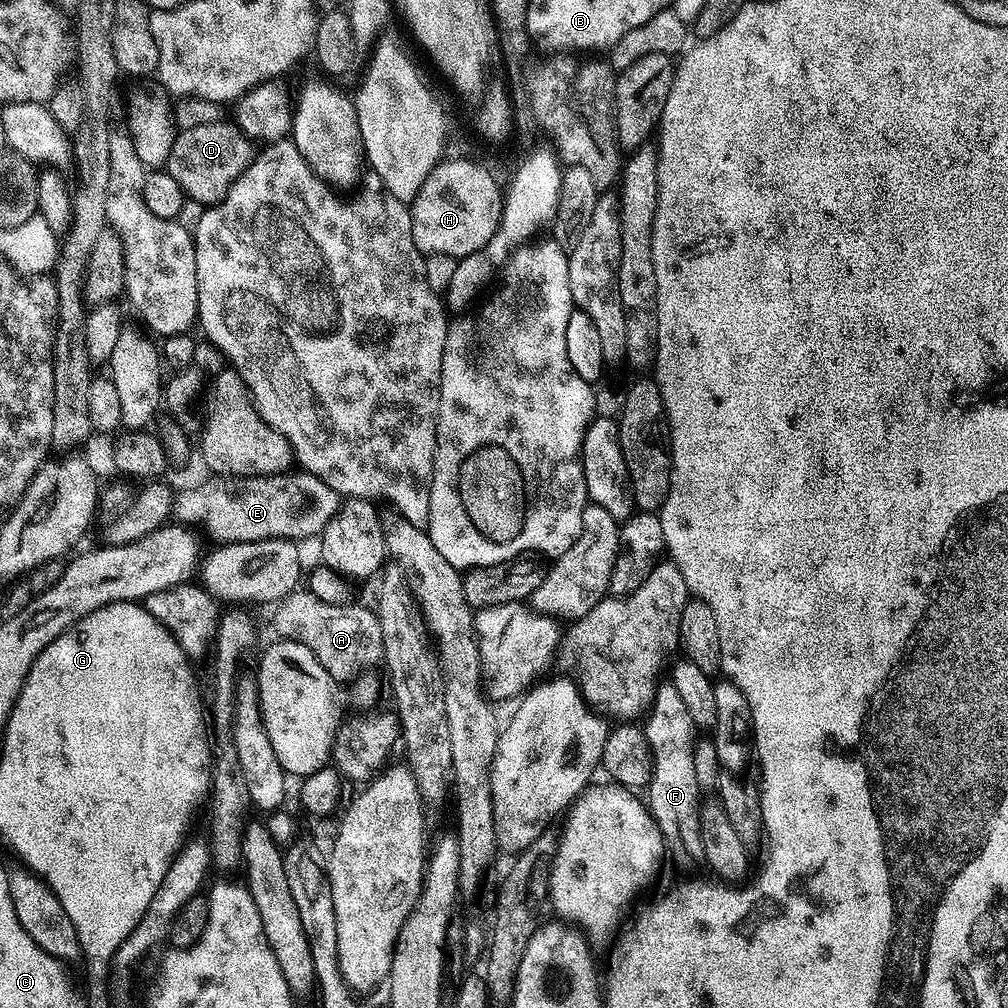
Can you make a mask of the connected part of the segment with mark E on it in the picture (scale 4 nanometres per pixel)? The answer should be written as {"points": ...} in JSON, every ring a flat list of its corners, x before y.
{"points":[[303,470,279,472,273,476,242,476,238,483,232,478,208,479,212,480,177,491,171,515,189,529,201,528,217,545,259,540,301,542,311,536,319,537,342,503,339,492,326,486,322,478]]}

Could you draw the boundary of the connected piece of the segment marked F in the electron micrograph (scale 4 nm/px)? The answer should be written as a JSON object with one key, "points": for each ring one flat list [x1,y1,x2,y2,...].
{"points":[[671,682,661,683,656,689,656,697,642,727,649,740,653,760,652,777,646,787,648,811,664,836,670,860,682,871,692,872,696,868,696,860,698,864,702,857,702,793,698,786,698,777,694,774,694,746,698,739,698,729]]}

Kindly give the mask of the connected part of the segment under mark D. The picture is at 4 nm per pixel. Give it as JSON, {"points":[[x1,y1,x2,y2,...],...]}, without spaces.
{"points":[[214,122,213,125,196,126,194,129,179,129,166,170,182,186,185,197,197,200,205,206,218,203,230,190,234,181,252,164,253,141,244,135,235,123]]}

